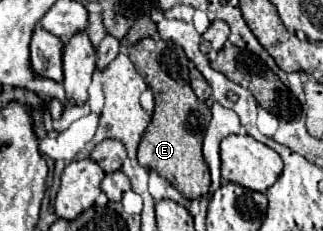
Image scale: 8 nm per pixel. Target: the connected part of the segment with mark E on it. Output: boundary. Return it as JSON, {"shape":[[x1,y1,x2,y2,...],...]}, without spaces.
{"shape":[[145,38,129,48,129,58,155,96,153,120,147,126,143,140,139,144,139,164,163,176,189,200,207,196,209,170,201,154,201,144,203,144,203,134,211,120,211,112,199,98,195,102,195,92,189,84,189,70,187,70,189,60,183,48,173,42]]}

